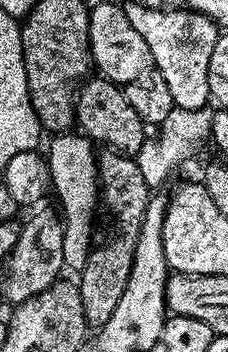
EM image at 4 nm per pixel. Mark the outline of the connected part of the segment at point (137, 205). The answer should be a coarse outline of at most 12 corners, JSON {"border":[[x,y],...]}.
{"border":[[98,155],[110,213],[77,278],[98,330],[126,289],[151,189],[134,157]]}

